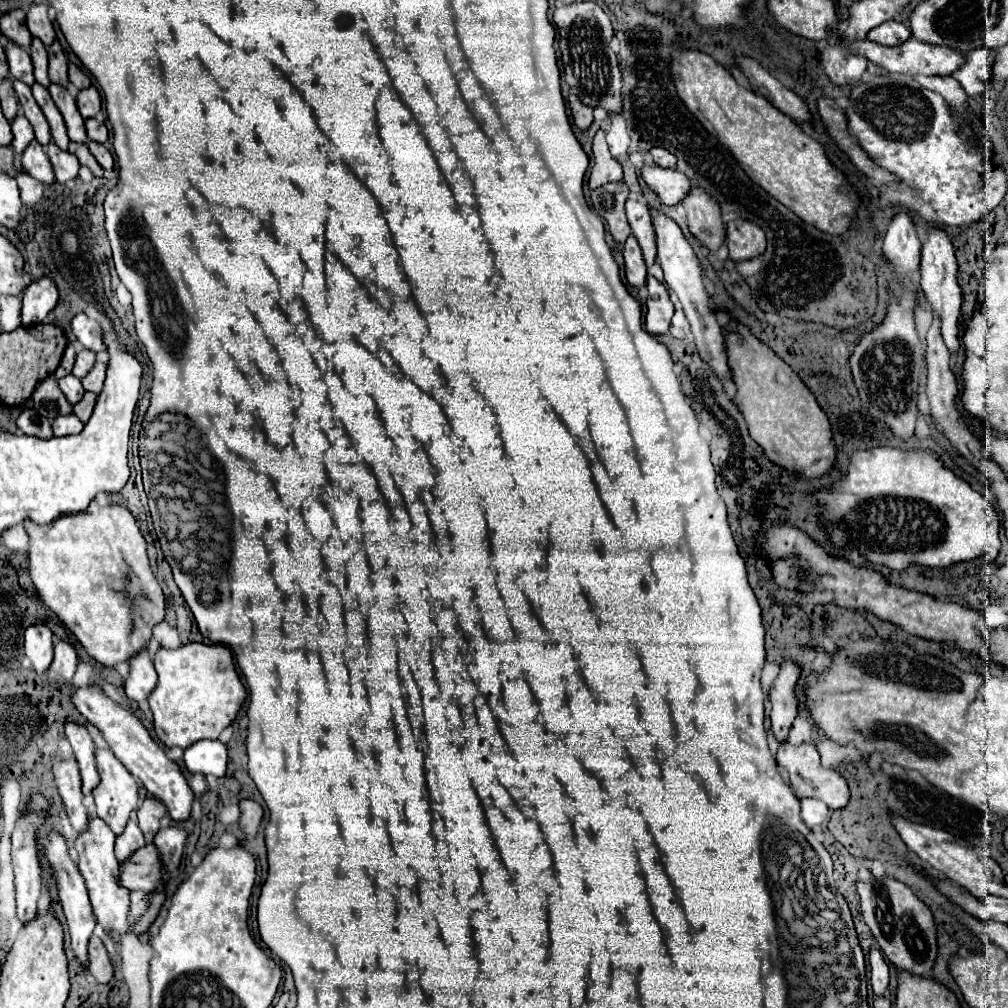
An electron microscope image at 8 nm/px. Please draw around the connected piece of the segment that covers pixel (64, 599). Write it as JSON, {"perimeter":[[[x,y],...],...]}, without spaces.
{"perimeter":[[[92,501],[84,513],[60,517],[52,525],[26,521],[24,527],[30,535],[30,577],[40,593],[40,599],[74,633],[90,657],[104,667],[116,667],[148,647],[154,625],[166,615],[166,601],[162,587],[152,575],[144,535],[140,537],[140,529],[128,509],[120,505],[100,507]]]}

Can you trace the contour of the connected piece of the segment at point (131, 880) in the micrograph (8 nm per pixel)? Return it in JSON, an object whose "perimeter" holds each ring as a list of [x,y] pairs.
{"perimeter":[[[146,845],[138,849],[120,867],[120,885],[126,889],[142,889],[146,893],[156,891],[164,881],[164,869],[156,845]]]}

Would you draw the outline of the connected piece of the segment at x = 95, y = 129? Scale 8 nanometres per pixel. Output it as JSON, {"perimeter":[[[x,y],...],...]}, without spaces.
{"perimeter":[[[86,119],[86,133],[96,143],[106,143],[106,139],[108,139],[108,129],[98,119]]]}

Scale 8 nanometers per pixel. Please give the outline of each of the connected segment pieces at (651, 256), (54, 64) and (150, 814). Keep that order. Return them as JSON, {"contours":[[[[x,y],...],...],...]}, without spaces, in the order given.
{"contours":[[[[630,197],[626,201],[626,217],[632,227],[634,237],[638,239],[638,243],[642,247],[644,263],[646,263],[646,267],[650,267],[656,261],[656,237],[654,237],[652,219],[650,219],[650,209],[642,201],[636,201]]],[[[54,41],[48,47],[48,57],[50,57],[50,69],[48,69],[50,81],[56,83],[56,85],[62,85],[62,87],[68,87],[70,85],[70,81],[68,81],[68,61],[66,61],[58,41]]],[[[144,799],[138,809],[138,825],[146,837],[146,843],[152,843],[154,835],[160,829],[160,819],[166,815],[166,807],[156,799]]]]}

